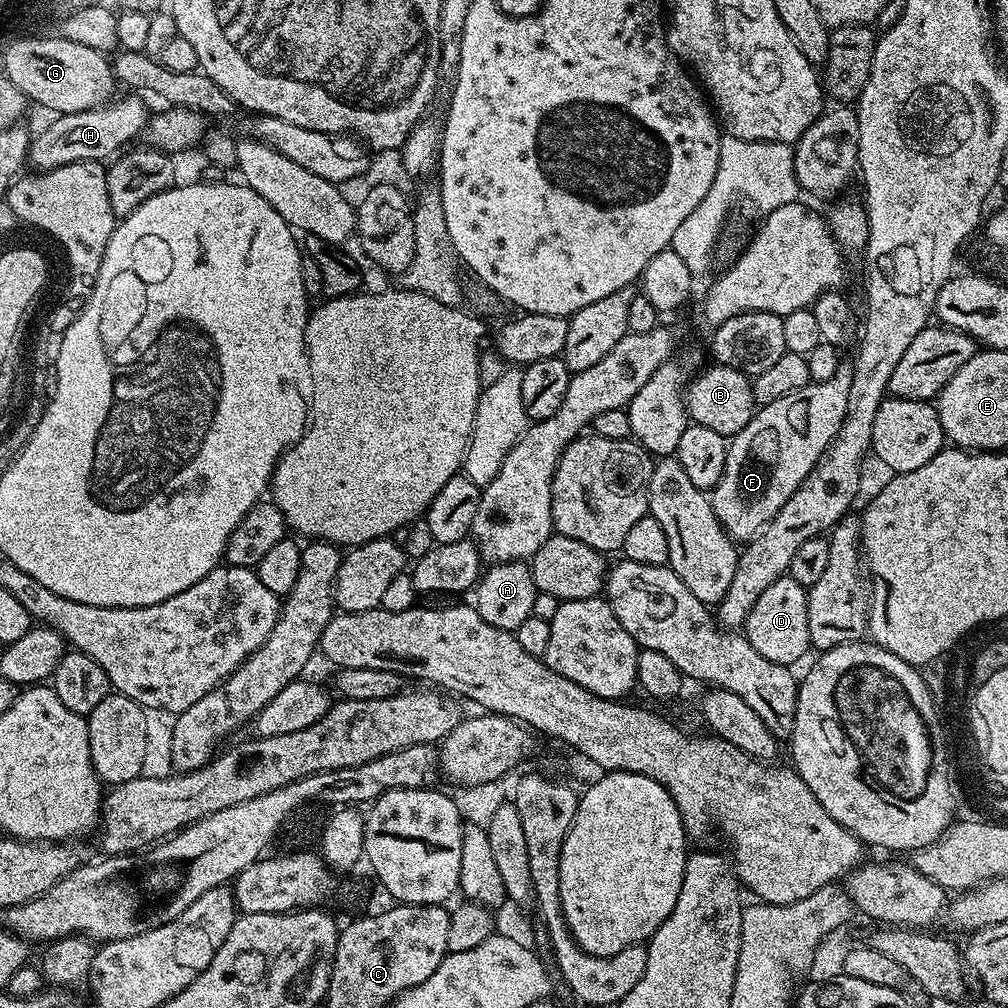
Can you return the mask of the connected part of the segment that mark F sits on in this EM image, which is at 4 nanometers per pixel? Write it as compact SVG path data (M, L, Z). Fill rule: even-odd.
M841 362L836 373L826 382L810 382L802 386L802 390L794 390L774 402L763 405L753 412L750 422L738 435L727 441L728 453L726 466L722 470L722 478L716 487L711 489L712 509L724 532L734 542L747 542L756 539L763 528L786 506L790 494L802 486L806 474L814 470L814 462L822 458L822 450L830 446L834 434L838 434L838 426L842 426L842 418L846 418L846 402L850 398L850 382L852 369Z

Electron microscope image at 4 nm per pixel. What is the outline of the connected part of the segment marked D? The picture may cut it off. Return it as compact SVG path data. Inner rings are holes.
M783 575L772 583L750 610L742 633L751 646L770 662L795 666L807 652L810 652L810 626L806 623L806 602L808 593L790 575Z

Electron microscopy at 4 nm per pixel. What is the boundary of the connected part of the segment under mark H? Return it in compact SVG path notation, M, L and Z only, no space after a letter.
M136 94L126 95L128 96L124 98L115 97L108 103L90 110L59 115L47 131L29 141L27 159L29 165L32 164L33 169L37 171L48 171L76 161L99 160L102 162L111 159L126 146L124 144L139 133L140 135L143 133L150 119L150 112L147 112L145 104L140 100L142 98Z

